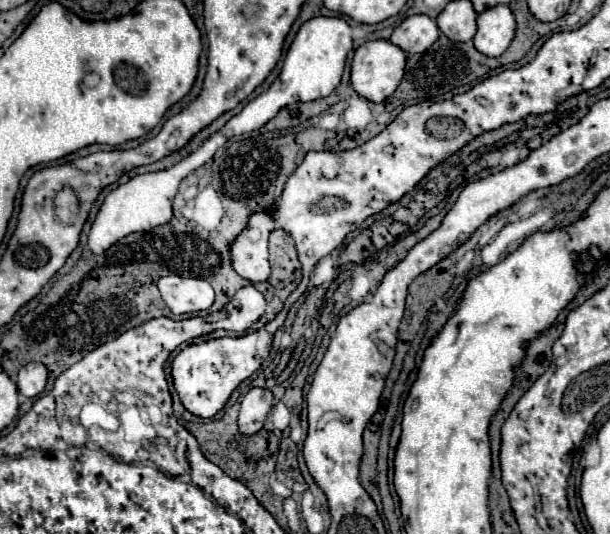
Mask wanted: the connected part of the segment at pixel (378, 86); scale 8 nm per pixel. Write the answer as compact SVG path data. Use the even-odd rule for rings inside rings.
M371 41L361 45L353 55L351 85L357 91L357 95L365 97L367 101L381 103L389 95L393 95L399 81L403 79L403 73L405 73L405 53L399 47L391 45L389 41Z

